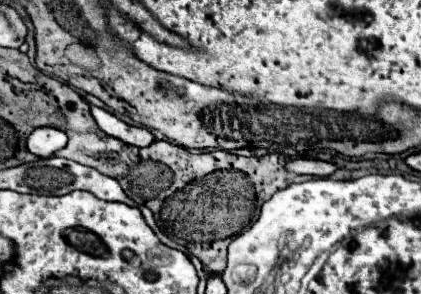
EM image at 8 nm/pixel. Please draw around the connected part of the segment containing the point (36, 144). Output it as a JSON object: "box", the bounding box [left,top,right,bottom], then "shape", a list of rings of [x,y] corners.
{"box":[28,128,68,158],"shape":[[[36,128],[30,136],[28,136],[28,150],[40,158],[50,158],[56,150],[64,148],[68,142],[66,132],[56,130],[56,128]]]}

